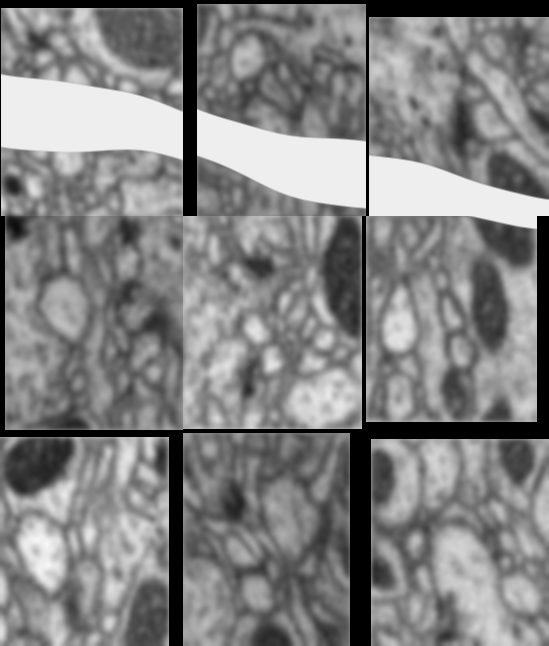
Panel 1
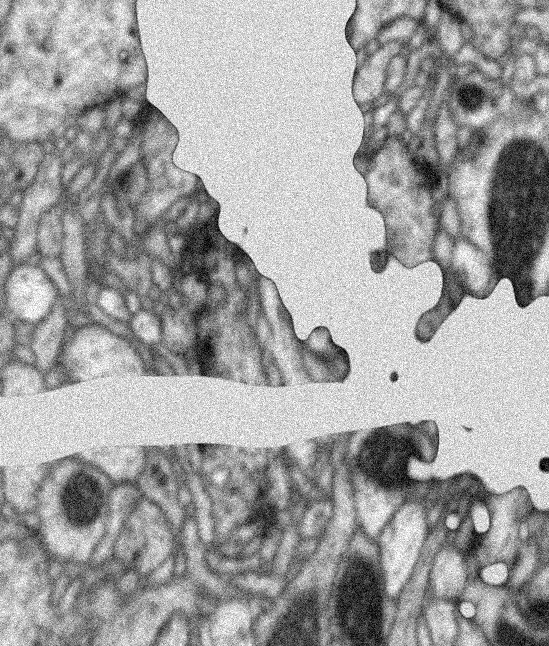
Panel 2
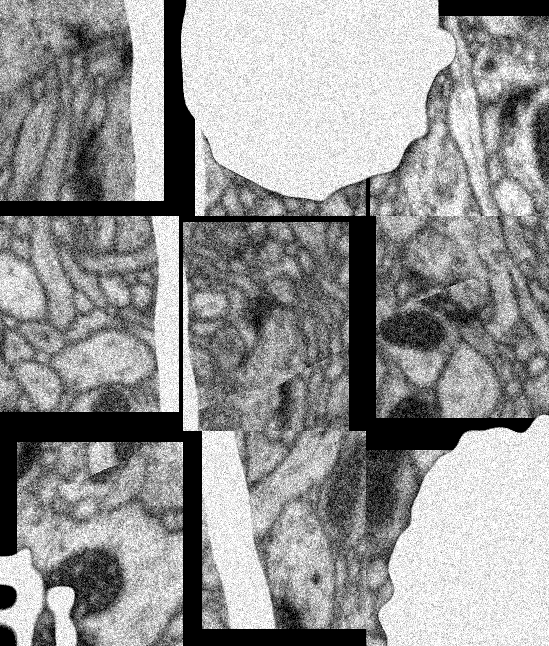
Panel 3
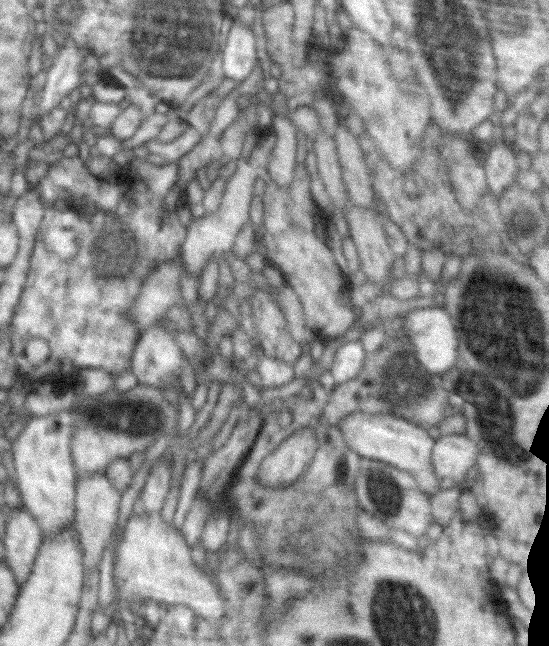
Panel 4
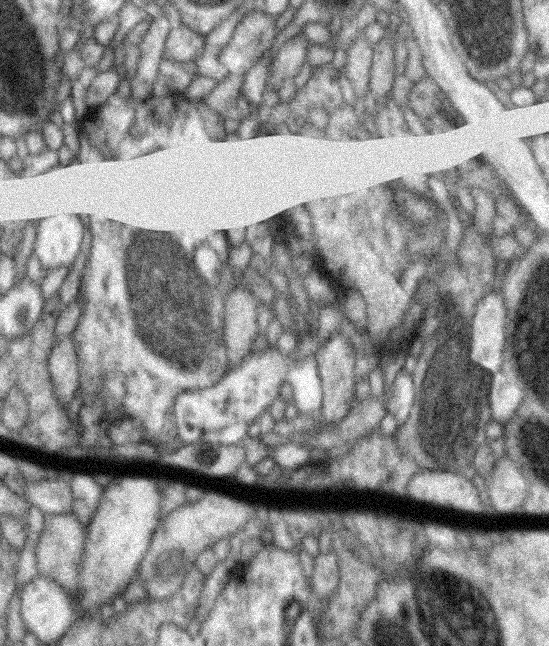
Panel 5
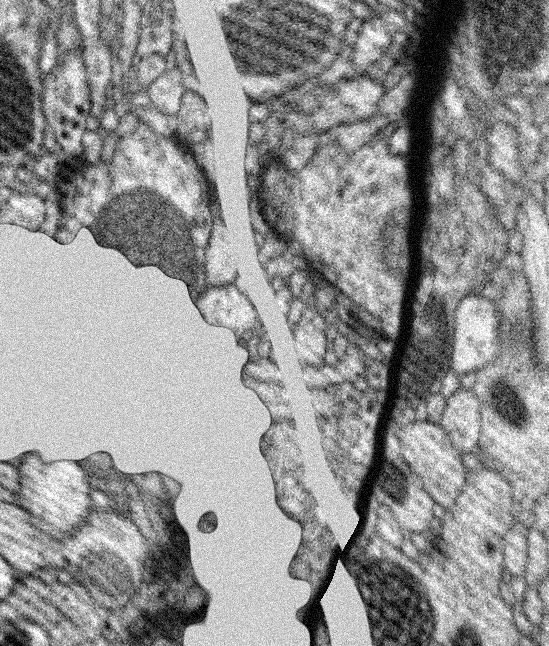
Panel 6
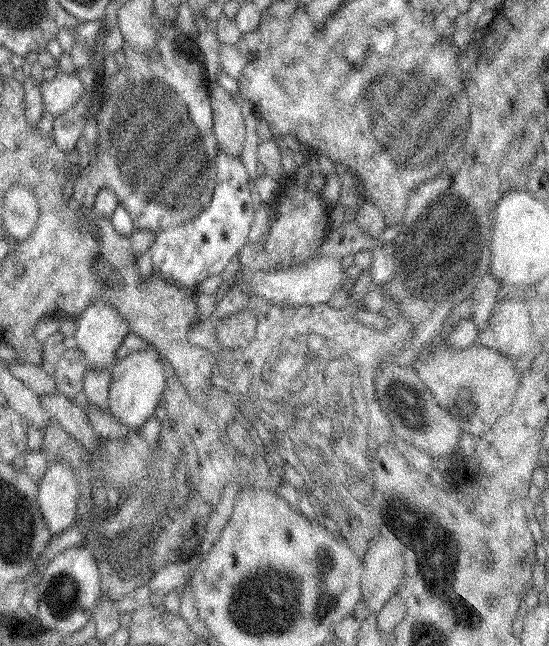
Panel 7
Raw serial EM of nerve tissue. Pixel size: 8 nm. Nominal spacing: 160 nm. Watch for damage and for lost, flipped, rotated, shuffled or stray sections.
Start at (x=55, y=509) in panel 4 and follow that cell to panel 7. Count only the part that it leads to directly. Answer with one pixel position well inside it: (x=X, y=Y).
(x=98, y=332)

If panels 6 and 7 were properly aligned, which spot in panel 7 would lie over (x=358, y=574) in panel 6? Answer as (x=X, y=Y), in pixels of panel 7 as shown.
(x=375, y=502)

